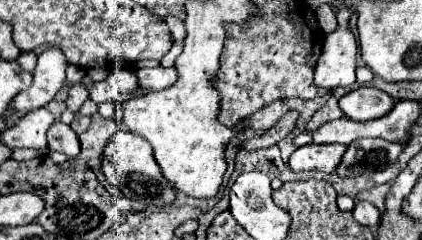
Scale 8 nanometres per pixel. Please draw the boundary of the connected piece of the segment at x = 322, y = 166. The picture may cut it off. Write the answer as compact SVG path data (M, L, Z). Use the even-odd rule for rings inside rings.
M332 143L332 145L304 145L298 147L292 155L290 155L290 169L294 173L300 171L324 171L324 173L332 173L338 165L340 159L344 155L346 147L340 143Z

